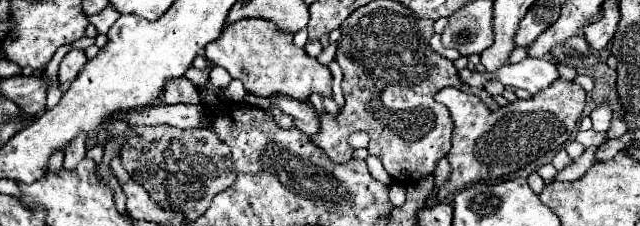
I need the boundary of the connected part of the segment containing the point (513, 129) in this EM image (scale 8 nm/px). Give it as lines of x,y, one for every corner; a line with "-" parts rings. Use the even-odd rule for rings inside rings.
557,79
527,101
517,99
515,103
499,107
497,111
485,109
481,99
453,87
439,91
435,99
449,107
453,119
453,147
447,153
451,177
445,187
439,189
439,201
471,183
499,183
509,173
527,167
549,151
555,151
569,139
585,107
585,91
577,83
563,79

